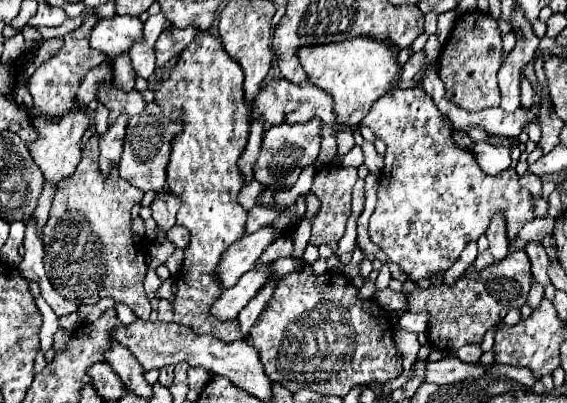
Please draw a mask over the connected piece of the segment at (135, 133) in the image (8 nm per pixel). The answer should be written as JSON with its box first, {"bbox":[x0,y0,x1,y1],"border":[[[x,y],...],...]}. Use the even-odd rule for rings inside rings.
{"bbox":[118,103,182,193],"border":[[[148,103],[140,115],[128,119],[126,137],[124,137],[124,153],[118,165],[118,173],[130,185],[138,187],[140,191],[160,193],[166,187],[166,165],[170,159],[170,141],[176,133],[180,133],[182,125],[178,121],[170,121],[156,103]]]}

